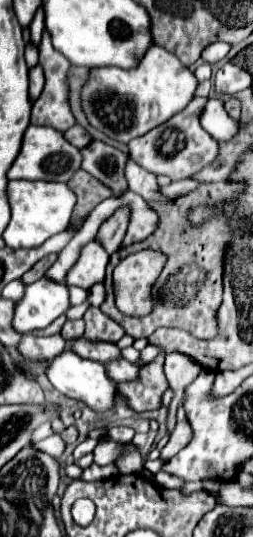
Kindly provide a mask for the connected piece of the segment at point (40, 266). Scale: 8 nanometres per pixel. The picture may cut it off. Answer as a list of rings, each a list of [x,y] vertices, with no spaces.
[[[48,255],[48,257],[40,259],[40,261],[38,261],[26,275],[22,275],[22,283],[24,283],[24,285],[30,285],[30,283],[38,281],[38,279],[46,273],[46,269],[48,269],[56,259],[58,259],[58,255]]]

